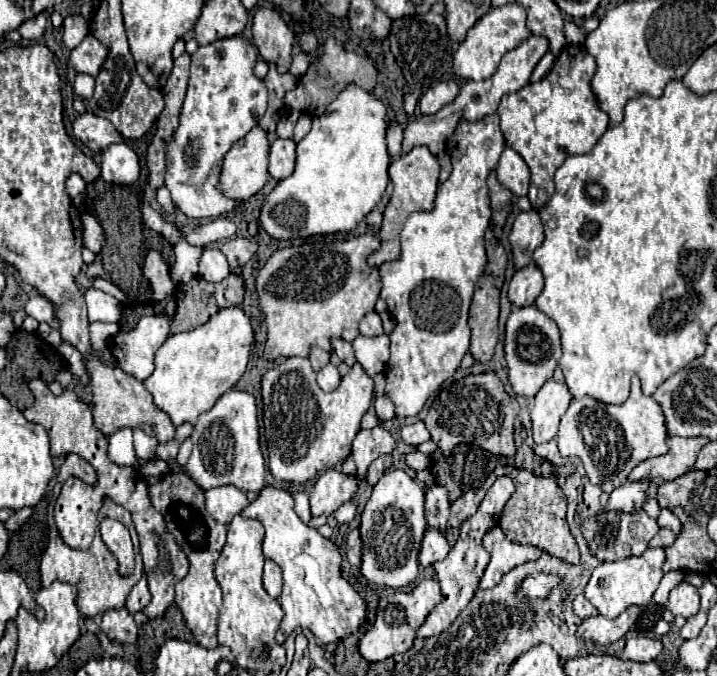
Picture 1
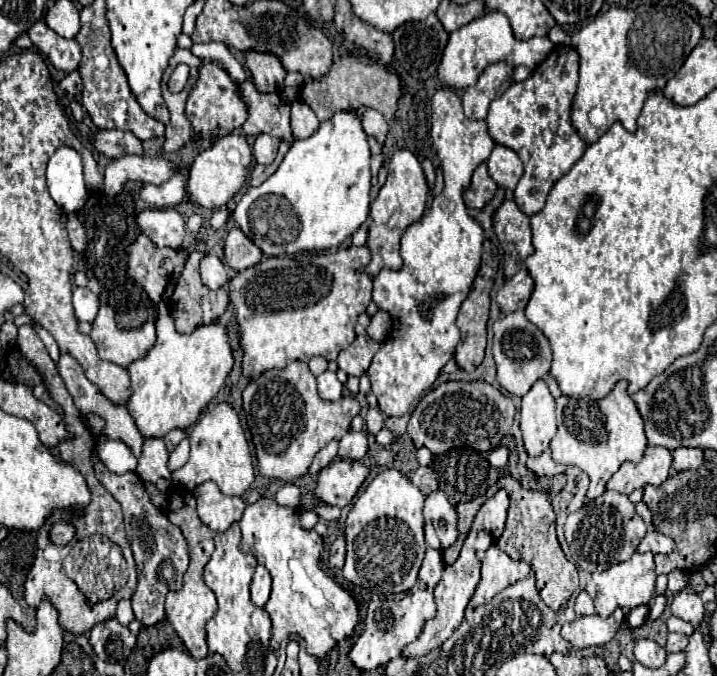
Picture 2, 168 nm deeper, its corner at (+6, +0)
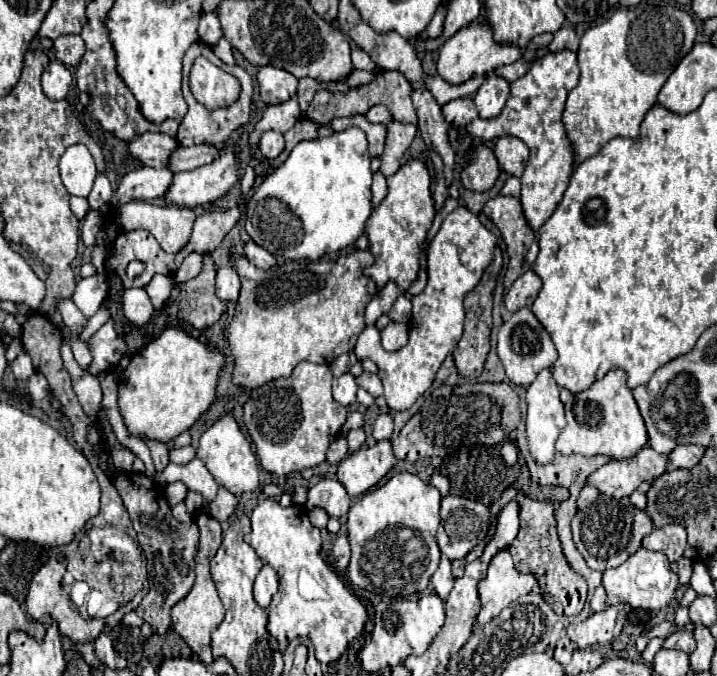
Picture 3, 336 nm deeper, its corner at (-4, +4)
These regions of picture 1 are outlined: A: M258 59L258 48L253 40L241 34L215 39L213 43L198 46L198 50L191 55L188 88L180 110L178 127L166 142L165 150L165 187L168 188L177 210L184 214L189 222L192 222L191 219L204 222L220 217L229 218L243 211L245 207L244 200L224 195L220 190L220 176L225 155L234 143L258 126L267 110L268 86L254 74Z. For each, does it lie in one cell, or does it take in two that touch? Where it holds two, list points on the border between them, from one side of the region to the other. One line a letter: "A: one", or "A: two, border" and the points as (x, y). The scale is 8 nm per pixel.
A: one

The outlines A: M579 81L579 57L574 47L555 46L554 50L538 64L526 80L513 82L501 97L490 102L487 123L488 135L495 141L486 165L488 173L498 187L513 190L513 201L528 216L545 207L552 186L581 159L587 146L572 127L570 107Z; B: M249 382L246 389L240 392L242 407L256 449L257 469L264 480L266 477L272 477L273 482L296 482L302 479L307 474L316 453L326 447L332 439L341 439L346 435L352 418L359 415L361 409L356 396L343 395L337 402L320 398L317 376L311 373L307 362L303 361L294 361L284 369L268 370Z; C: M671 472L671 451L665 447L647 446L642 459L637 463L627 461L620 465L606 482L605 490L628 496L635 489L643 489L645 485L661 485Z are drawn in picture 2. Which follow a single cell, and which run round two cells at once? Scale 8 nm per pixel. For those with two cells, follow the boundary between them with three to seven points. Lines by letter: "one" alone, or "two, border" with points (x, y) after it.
A: two, border (495, 144), (503, 144), (511, 148), (522, 163), (523, 172), (512, 189)
B: one
C: one

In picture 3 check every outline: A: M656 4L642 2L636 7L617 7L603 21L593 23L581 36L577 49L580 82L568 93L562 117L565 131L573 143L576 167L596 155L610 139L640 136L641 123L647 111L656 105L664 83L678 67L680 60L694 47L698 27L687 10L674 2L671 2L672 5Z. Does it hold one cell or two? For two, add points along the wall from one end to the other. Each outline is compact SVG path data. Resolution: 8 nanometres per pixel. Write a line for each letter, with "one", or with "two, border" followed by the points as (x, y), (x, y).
A: one

